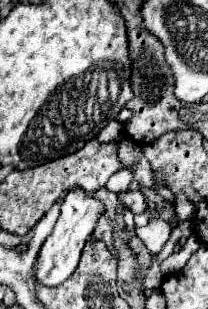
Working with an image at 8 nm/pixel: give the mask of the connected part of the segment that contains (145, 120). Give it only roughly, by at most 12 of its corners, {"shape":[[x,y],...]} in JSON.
{"shape":[[128,27],[128,139],[184,129],[164,45]]}

